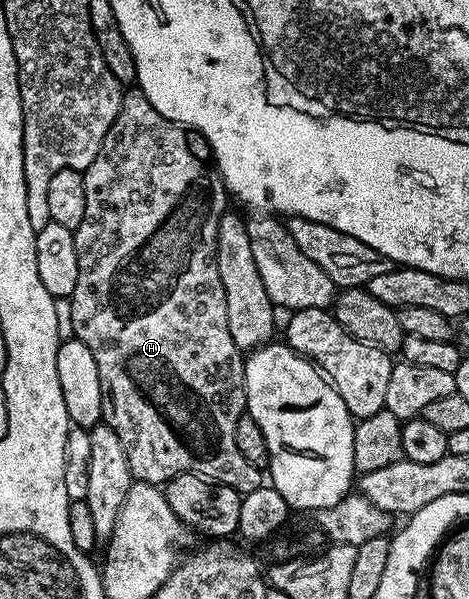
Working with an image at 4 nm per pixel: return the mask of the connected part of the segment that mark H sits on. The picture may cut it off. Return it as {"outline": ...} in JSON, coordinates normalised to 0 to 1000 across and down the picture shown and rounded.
{"outline":[[[264,150],[249,195],[232,222],[224,222],[224,235],[207,262],[198,262],[198,269],[177,287],[181,362],[168,381],[158,386],[168,454],[164,476],[147,494],[160,551],[158,564],[175,569],[190,583],[190,589],[198,589],[198,603],[207,603],[207,623],[215,629],[220,644],[220,699],[235,706],[249,730],[258,730],[258,743],[275,770],[281,801],[352,810],[380,793],[429,793],[443,803],[478,806],[488,816],[520,828],[539,823],[539,816],[563,811],[565,793],[554,781],[522,770],[522,763],[514,763],[514,750],[505,750],[505,703],[527,683],[527,638],[518,614],[522,593],[488,556],[488,523],[480,523],[480,476],[471,469],[463,439],[467,422],[463,389],[471,362],[486,351],[488,321],[475,311],[465,284],[450,275],[439,279],[416,260],[397,224],[401,225],[401,220],[384,207],[343,195],[343,189],[326,182],[326,175],[313,167],[305,152]]]}

